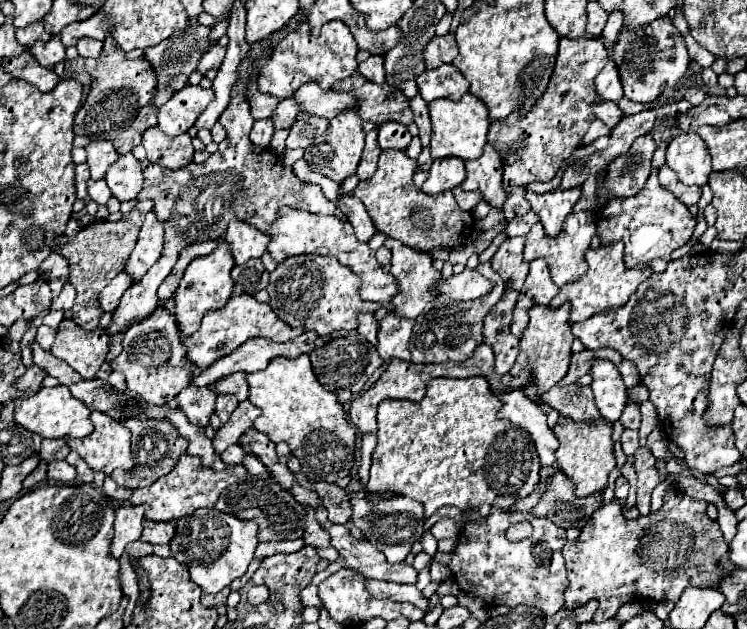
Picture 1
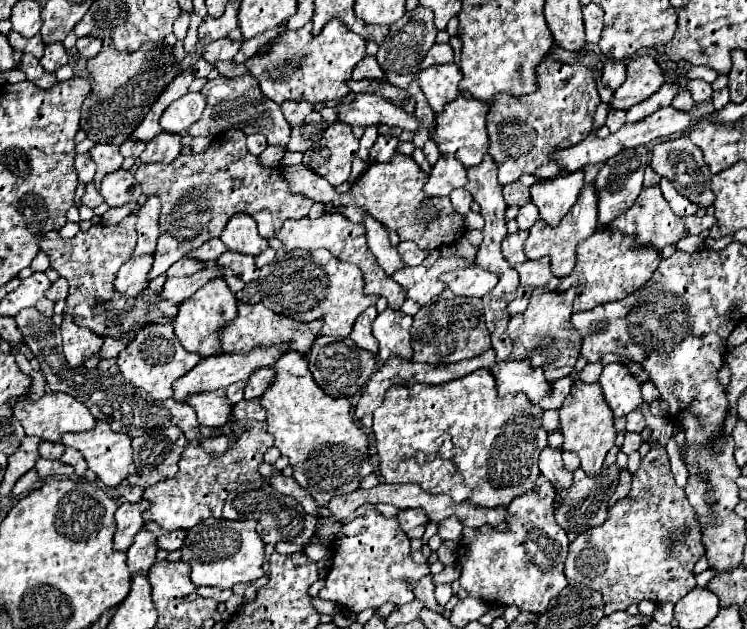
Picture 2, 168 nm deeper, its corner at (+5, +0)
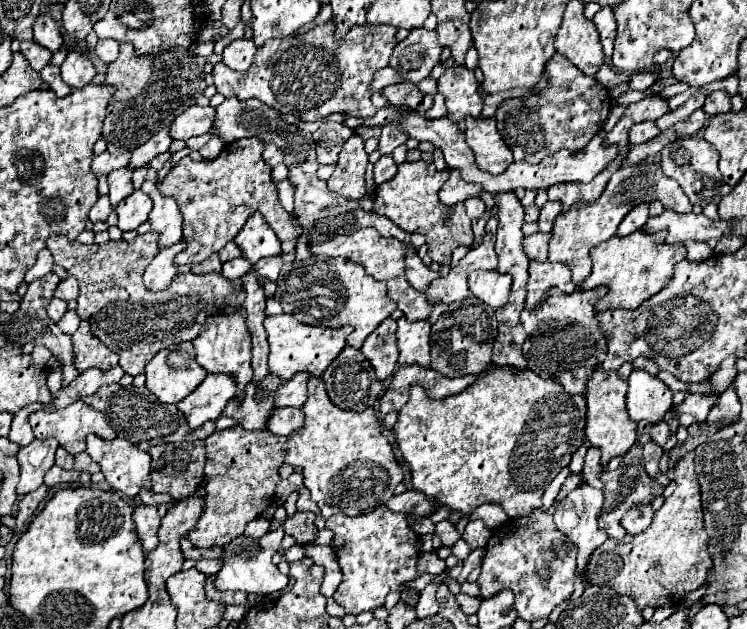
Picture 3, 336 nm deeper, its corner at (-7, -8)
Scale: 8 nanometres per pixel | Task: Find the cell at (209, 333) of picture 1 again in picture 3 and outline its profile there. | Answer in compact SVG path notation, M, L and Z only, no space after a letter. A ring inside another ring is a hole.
M292 314L268 316L264 320L264 328L268 332L268 344L270 344L268 368L280 374L280 378L284 380L290 380L296 372L310 372L312 376L320 378L324 370L332 364L332 360L346 348L346 338L352 332L352 326L336 330L326 326L308 326L298 322Z

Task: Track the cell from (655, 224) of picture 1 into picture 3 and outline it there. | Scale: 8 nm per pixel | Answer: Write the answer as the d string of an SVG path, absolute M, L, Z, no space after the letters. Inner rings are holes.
M664 210L660 216L656 218L648 218L648 224L644 226L646 232L660 232L660 230L666 230L668 232L668 242L674 244L674 242L688 242L688 240L700 240L700 242L706 242L706 240L720 240L726 230L728 230L728 224L720 218L716 220L710 220L706 218L704 214L676 214L676 212L670 212L670 210Z

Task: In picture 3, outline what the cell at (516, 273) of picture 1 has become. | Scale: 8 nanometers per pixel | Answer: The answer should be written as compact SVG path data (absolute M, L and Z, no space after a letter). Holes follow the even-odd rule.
M536 232L532 236L524 238L524 252L528 254L528 258L532 260L548 260L548 240L550 234L544 232Z

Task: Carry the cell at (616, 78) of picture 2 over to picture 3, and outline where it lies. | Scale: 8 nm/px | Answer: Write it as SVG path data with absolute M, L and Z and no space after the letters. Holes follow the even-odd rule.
M638 72L634 76L630 76L630 88L634 90L646 90L656 82L656 74L654 72Z

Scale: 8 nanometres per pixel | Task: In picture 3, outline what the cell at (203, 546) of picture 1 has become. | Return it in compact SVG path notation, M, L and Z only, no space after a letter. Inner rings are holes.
M256 518L246 526L246 530L244 530L246 536L238 536L230 544L230 548L226 548L226 554L222 556L224 566L216 574L216 586L220 590L232 590L232 592L240 590L240 592L246 592L246 594L272 594L272 592L280 592L280 590L286 588L288 576L280 574L280 570L272 564L274 552L280 550L280 542L284 538L284 528L278 528L274 532L268 532L268 528L270 528L268 518Z

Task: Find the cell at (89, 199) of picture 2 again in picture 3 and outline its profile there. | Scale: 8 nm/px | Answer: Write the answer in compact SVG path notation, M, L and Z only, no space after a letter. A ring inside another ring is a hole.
M100 196L100 200L96 202L96 206L90 212L90 220L92 222L106 222L110 212L112 212L112 206L108 202L108 196Z

